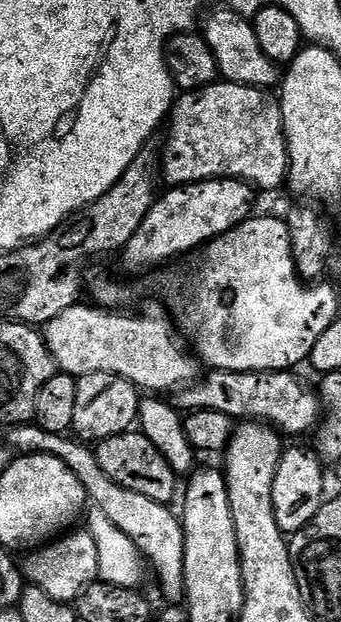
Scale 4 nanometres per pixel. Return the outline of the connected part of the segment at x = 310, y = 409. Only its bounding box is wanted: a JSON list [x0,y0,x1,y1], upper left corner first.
[174,370,322,437]

